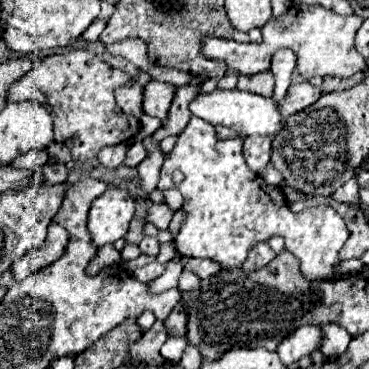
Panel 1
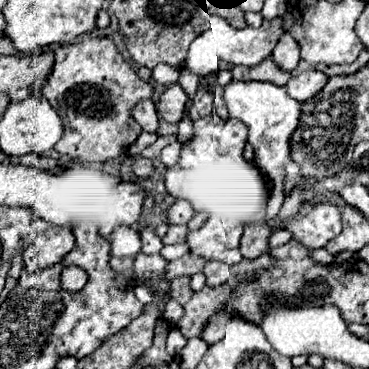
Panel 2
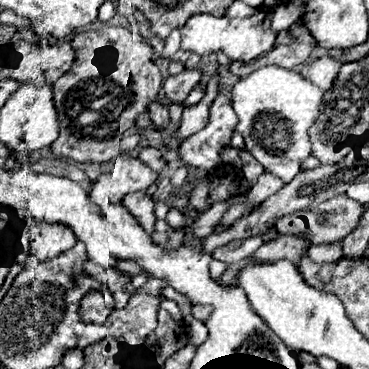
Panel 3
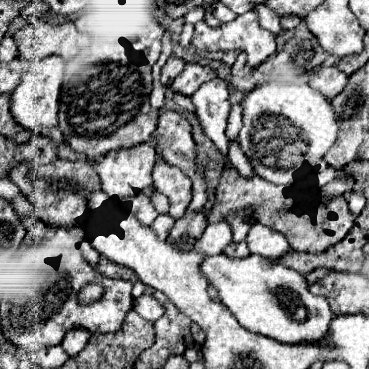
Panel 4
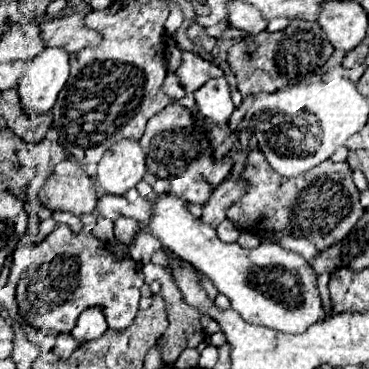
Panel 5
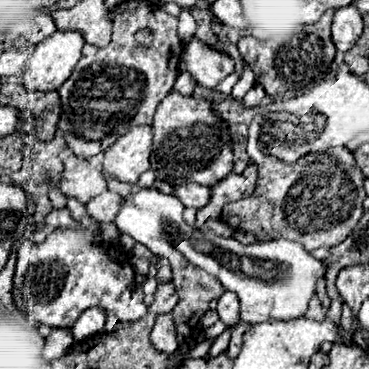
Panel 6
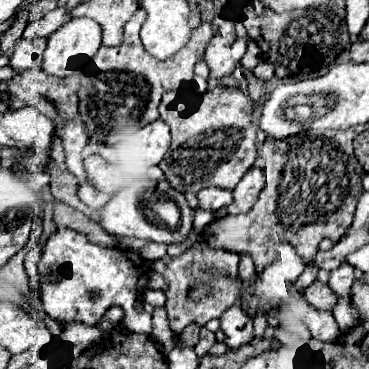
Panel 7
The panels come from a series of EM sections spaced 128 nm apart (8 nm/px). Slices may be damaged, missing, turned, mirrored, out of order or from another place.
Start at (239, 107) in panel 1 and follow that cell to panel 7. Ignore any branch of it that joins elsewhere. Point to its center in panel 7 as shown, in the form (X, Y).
(348, 96)

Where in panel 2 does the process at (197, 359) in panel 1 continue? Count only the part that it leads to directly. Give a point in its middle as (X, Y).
(195, 351)

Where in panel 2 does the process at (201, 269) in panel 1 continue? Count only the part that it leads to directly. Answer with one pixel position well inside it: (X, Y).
(218, 274)

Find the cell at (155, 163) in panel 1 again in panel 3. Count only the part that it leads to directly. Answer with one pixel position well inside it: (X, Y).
(193, 118)

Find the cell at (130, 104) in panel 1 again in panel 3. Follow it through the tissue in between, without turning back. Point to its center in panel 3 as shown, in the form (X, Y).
(160, 115)

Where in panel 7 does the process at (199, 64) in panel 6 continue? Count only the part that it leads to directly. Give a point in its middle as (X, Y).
(222, 55)

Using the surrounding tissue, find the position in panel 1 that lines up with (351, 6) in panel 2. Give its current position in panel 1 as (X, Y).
(352, 13)

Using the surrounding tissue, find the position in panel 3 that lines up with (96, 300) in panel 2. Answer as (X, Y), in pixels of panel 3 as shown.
(95, 303)

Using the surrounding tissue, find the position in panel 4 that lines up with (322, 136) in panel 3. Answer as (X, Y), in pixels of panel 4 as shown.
(321, 147)

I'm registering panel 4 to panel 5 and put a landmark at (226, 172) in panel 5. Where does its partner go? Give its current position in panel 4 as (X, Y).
(216, 178)

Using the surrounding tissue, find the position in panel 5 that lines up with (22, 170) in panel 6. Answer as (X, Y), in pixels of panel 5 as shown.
(25, 170)

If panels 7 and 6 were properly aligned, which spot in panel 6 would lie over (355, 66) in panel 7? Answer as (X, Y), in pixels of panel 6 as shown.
(361, 71)

